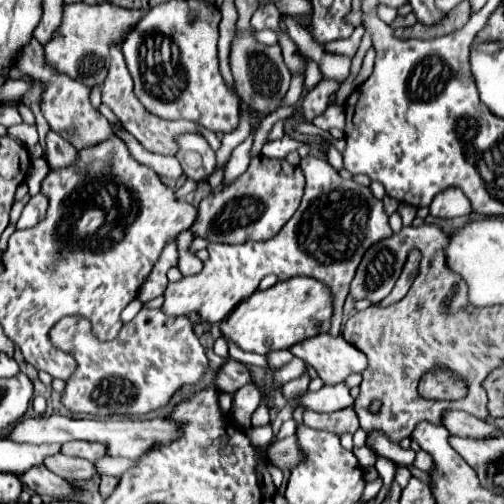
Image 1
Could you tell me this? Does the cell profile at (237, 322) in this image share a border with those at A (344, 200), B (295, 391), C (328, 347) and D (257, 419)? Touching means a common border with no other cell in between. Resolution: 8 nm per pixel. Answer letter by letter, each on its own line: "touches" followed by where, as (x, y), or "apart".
A: touches (319, 282)
B: apart
C: touches (309, 337)
D: apart

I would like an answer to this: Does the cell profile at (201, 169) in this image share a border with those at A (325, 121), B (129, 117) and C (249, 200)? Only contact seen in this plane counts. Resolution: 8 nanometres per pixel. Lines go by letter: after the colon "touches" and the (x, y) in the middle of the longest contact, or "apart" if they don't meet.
A: apart
B: touches (201, 134)
C: apart

